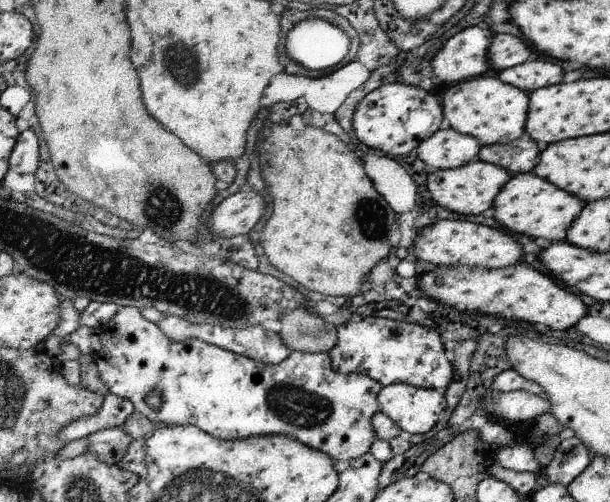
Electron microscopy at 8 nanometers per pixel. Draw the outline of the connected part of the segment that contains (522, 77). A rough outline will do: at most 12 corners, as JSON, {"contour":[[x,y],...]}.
{"contour":[[534,57],[497,73],[520,90],[562,83],[562,67]]}

